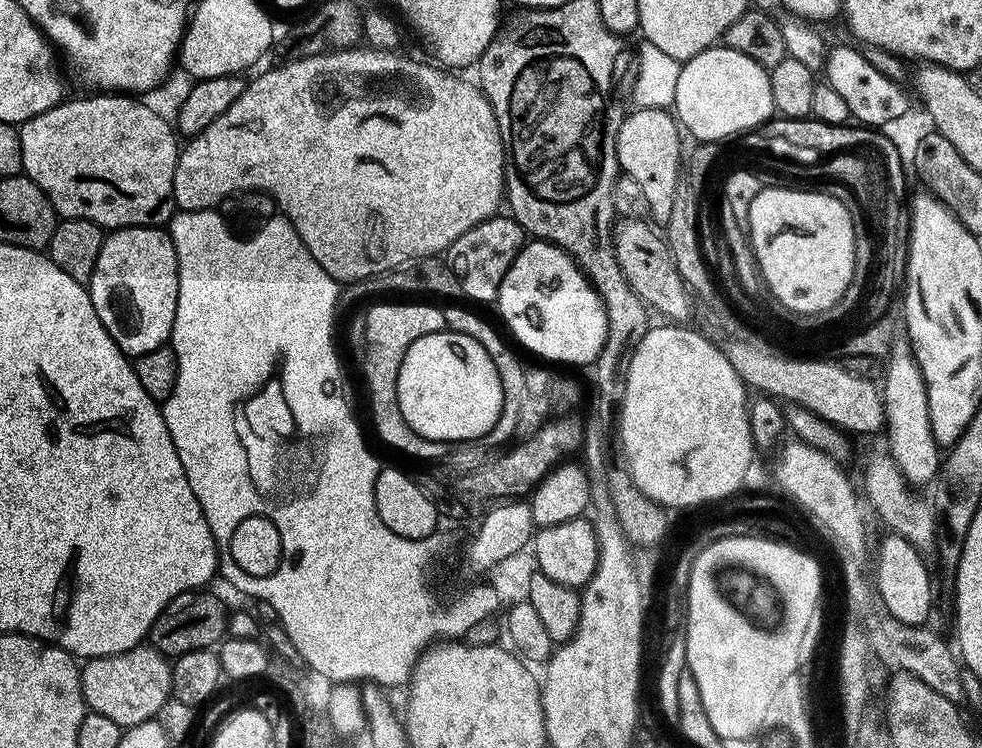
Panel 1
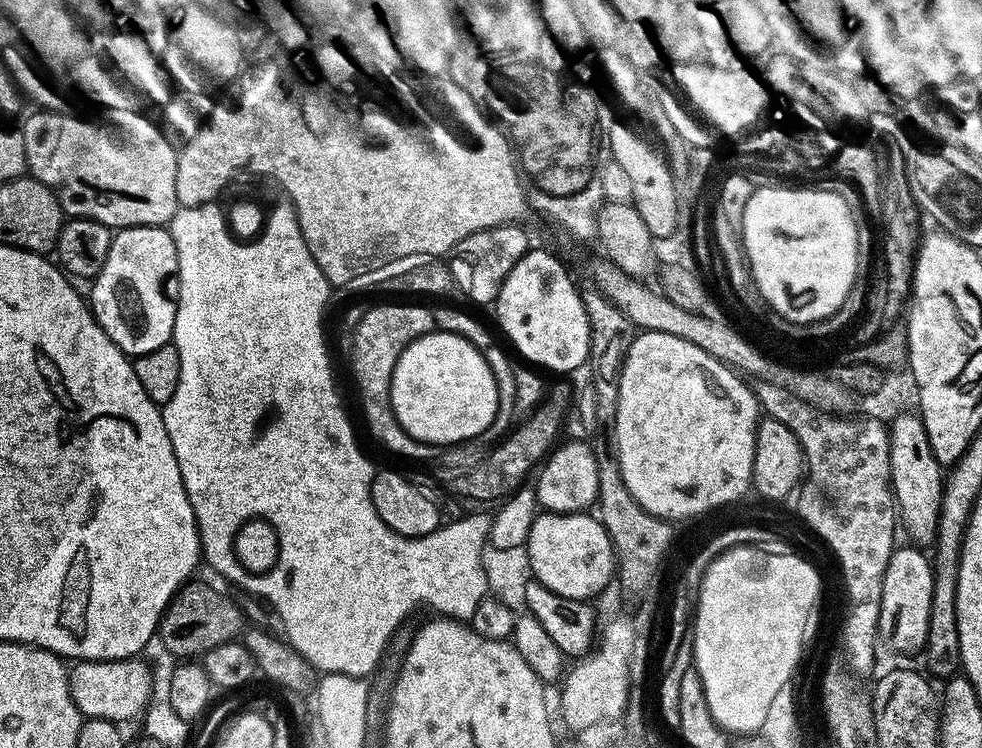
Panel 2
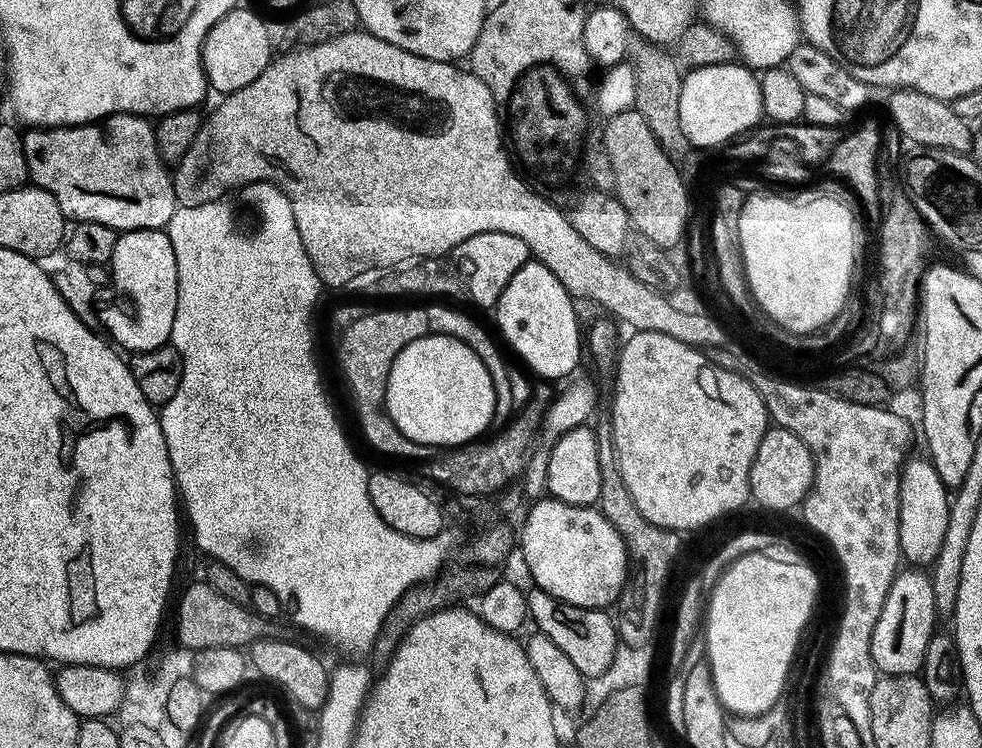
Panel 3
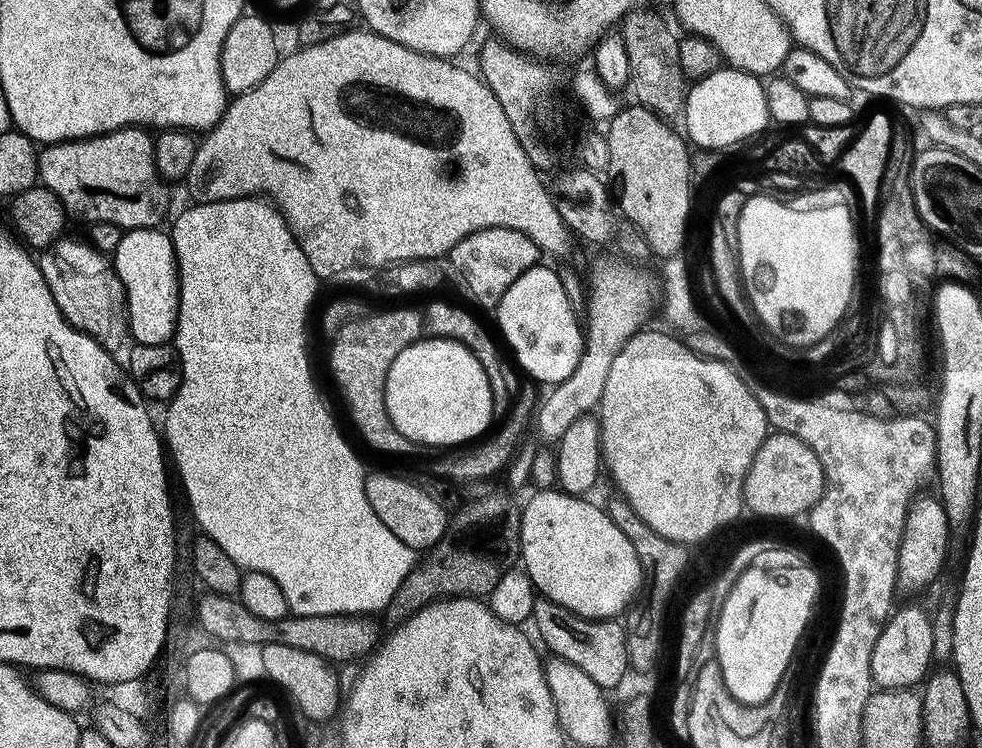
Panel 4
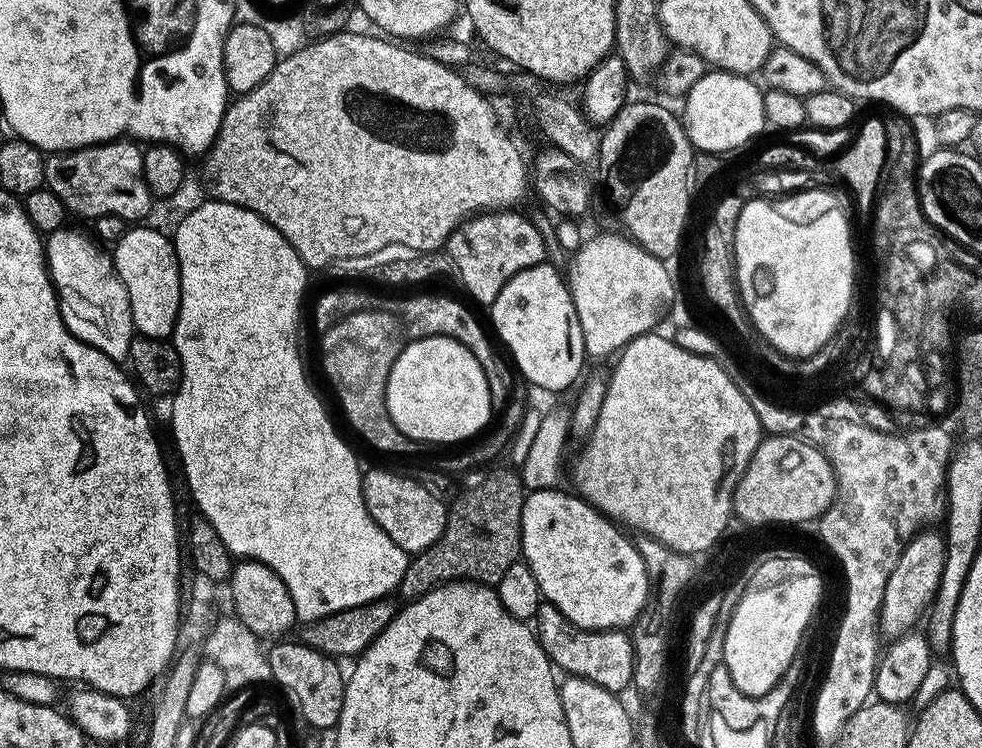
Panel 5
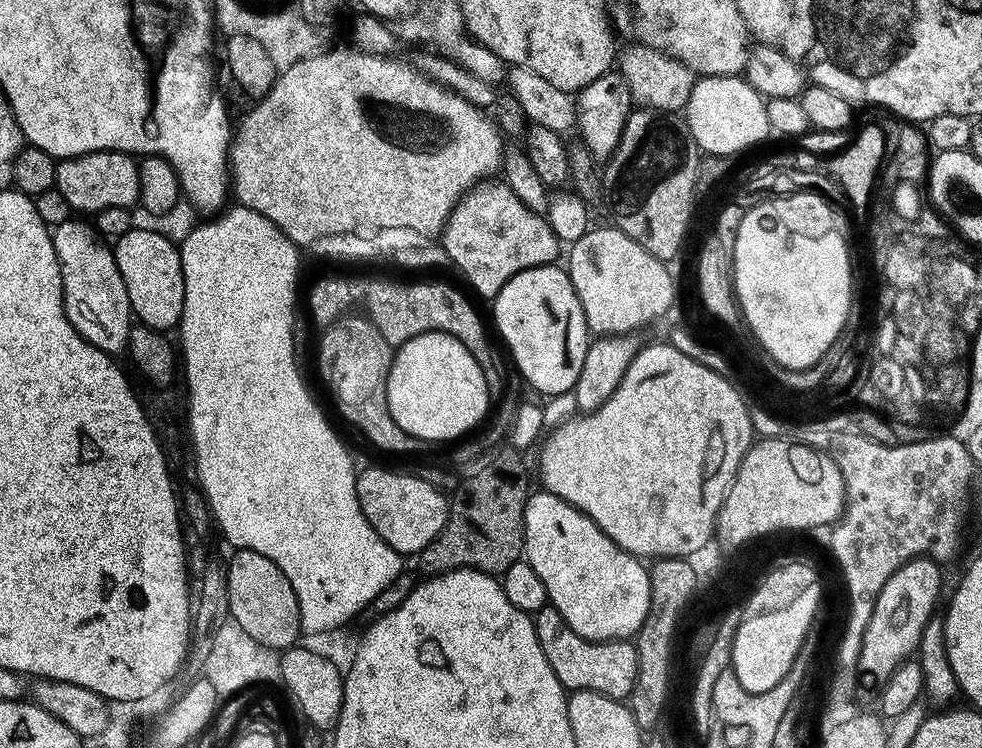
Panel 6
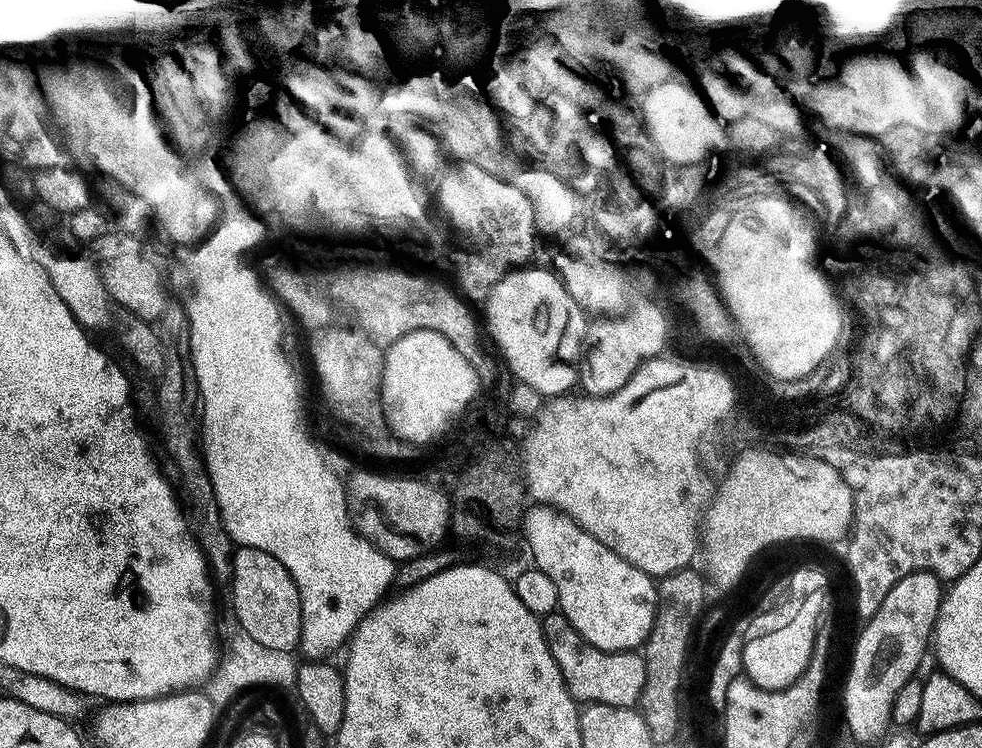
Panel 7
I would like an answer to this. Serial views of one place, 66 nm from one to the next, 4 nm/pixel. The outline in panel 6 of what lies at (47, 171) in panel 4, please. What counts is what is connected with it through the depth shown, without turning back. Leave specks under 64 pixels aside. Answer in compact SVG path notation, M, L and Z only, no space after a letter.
M91 152L56 164L55 191L66 198L69 209L95 214L107 208L131 209L140 198L140 170L126 152Z

